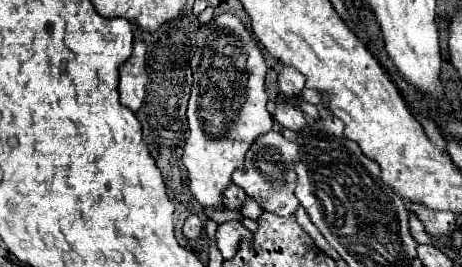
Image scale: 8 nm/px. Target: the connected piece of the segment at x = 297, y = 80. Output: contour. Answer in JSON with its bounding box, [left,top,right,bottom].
[278,67,304,99]

